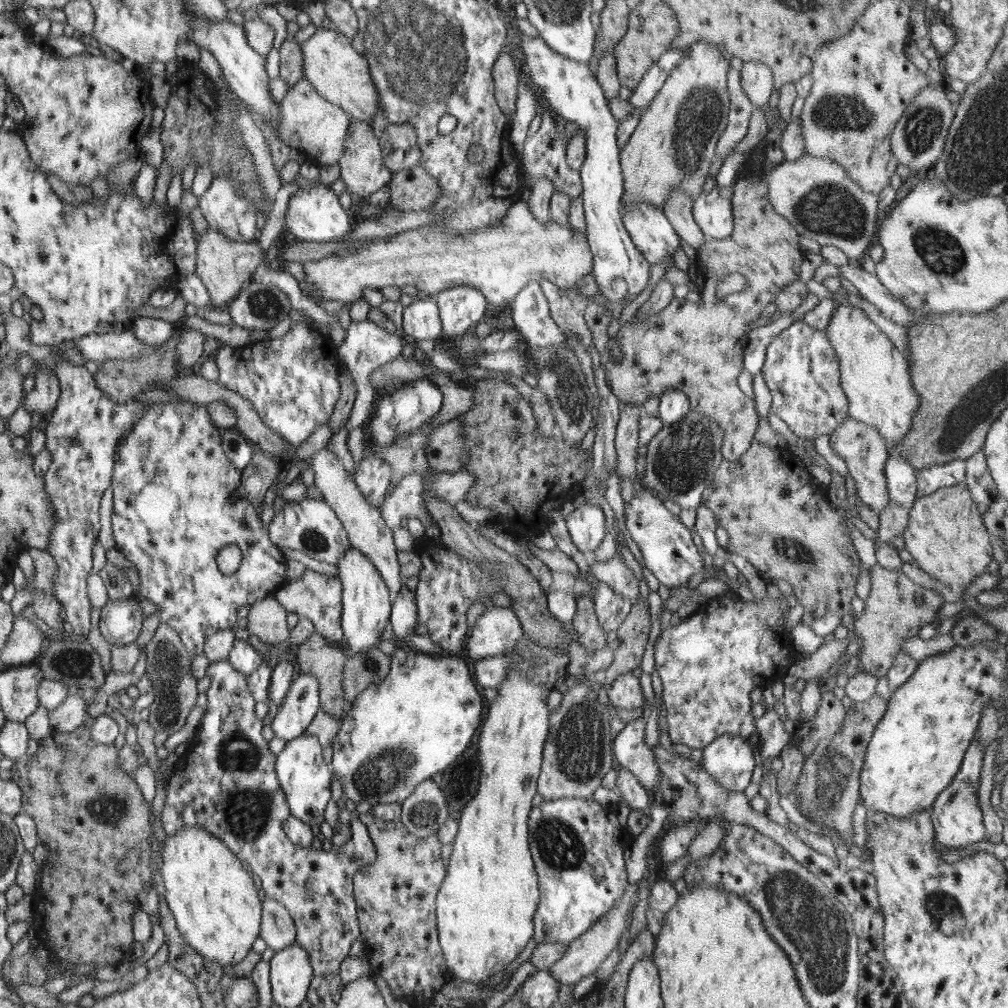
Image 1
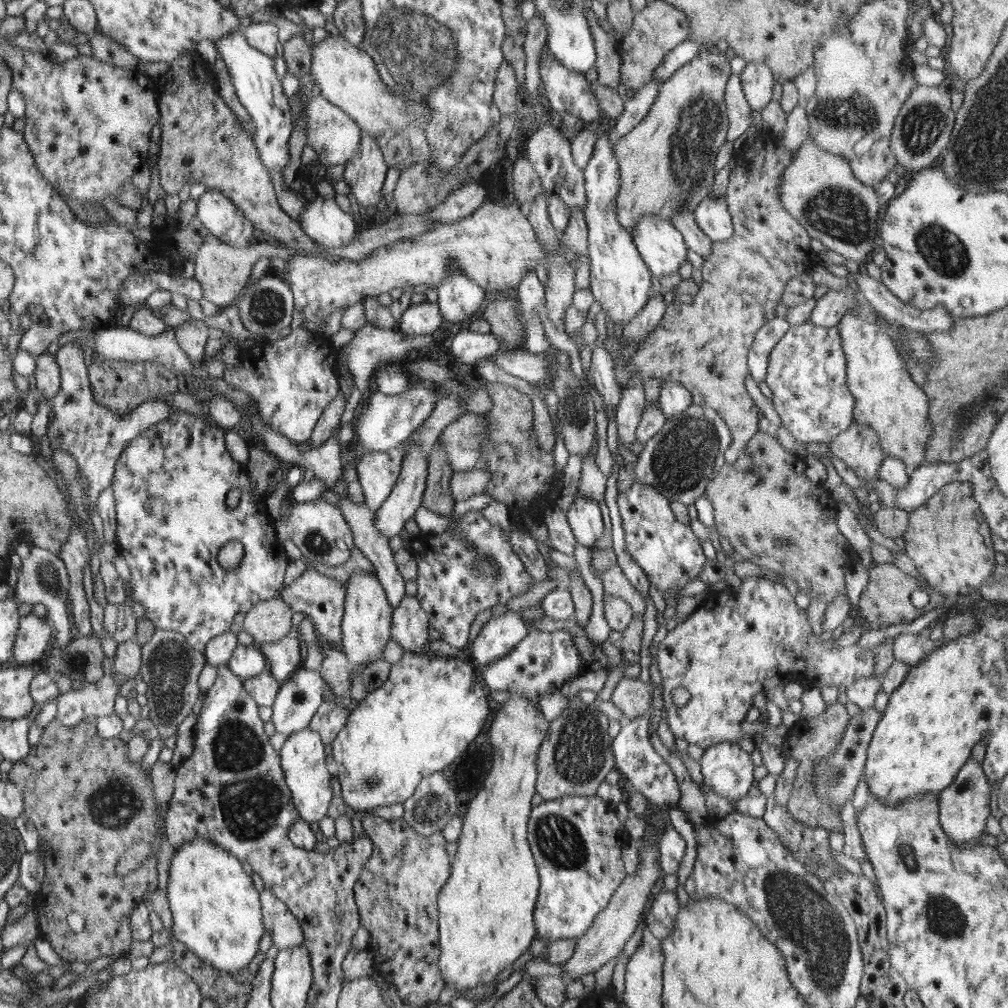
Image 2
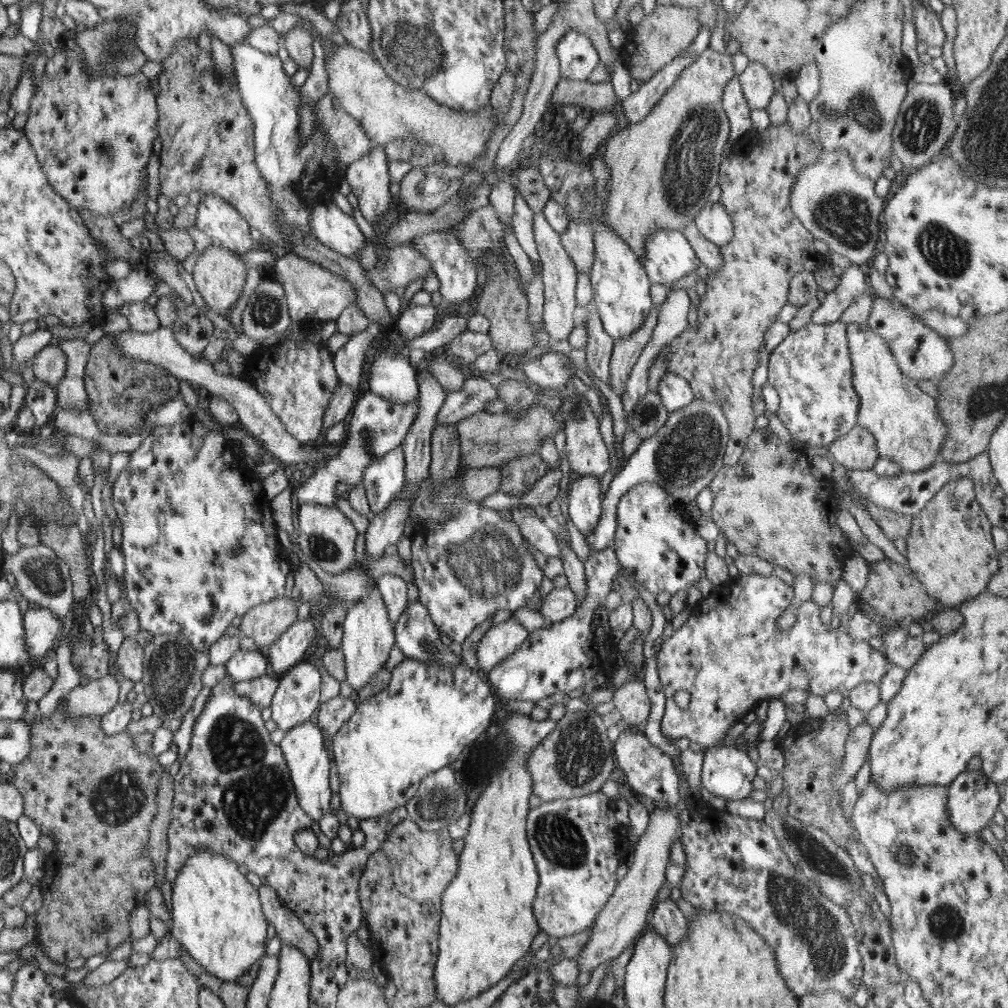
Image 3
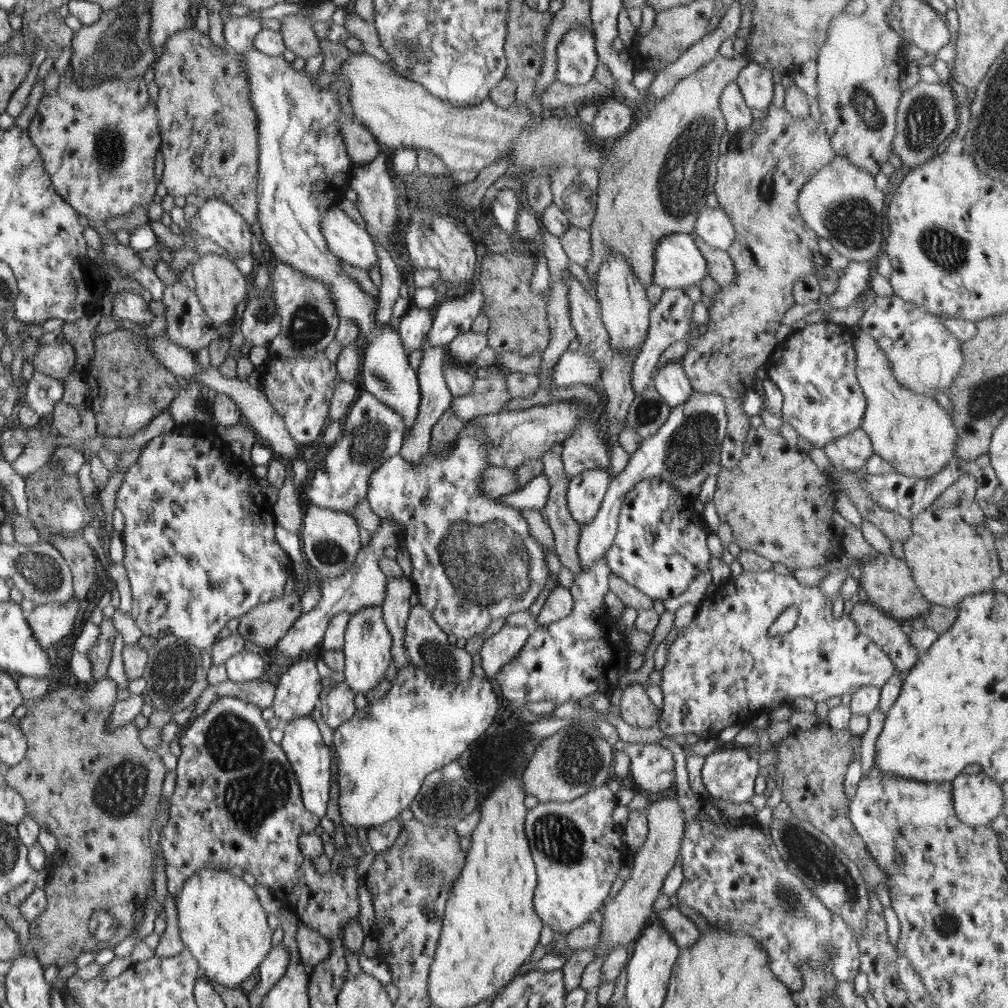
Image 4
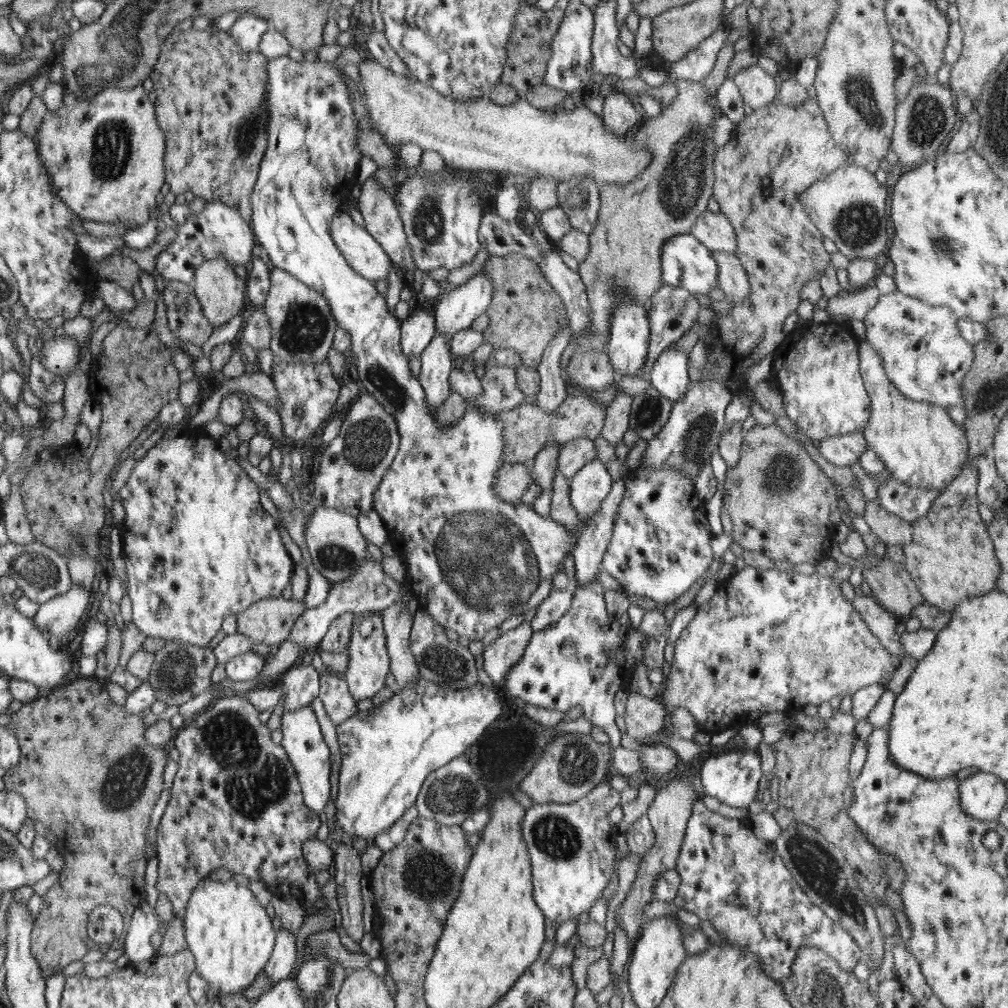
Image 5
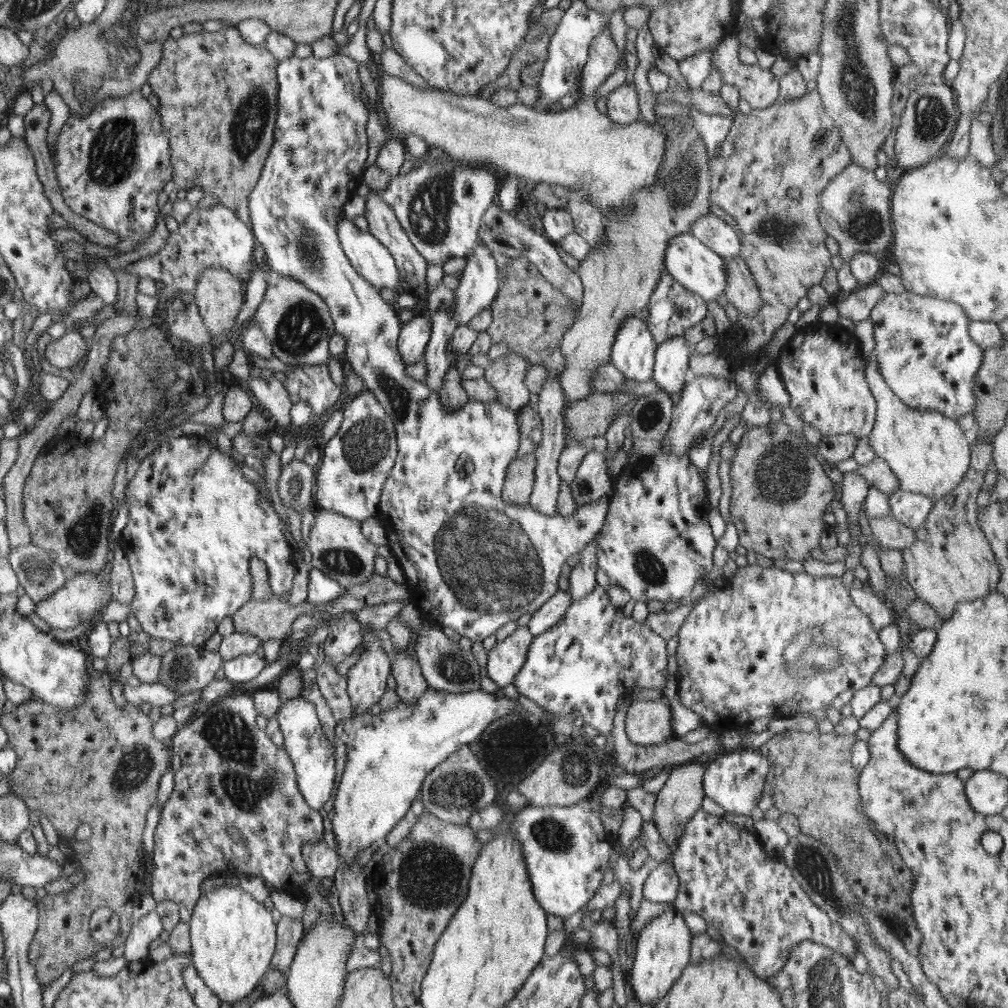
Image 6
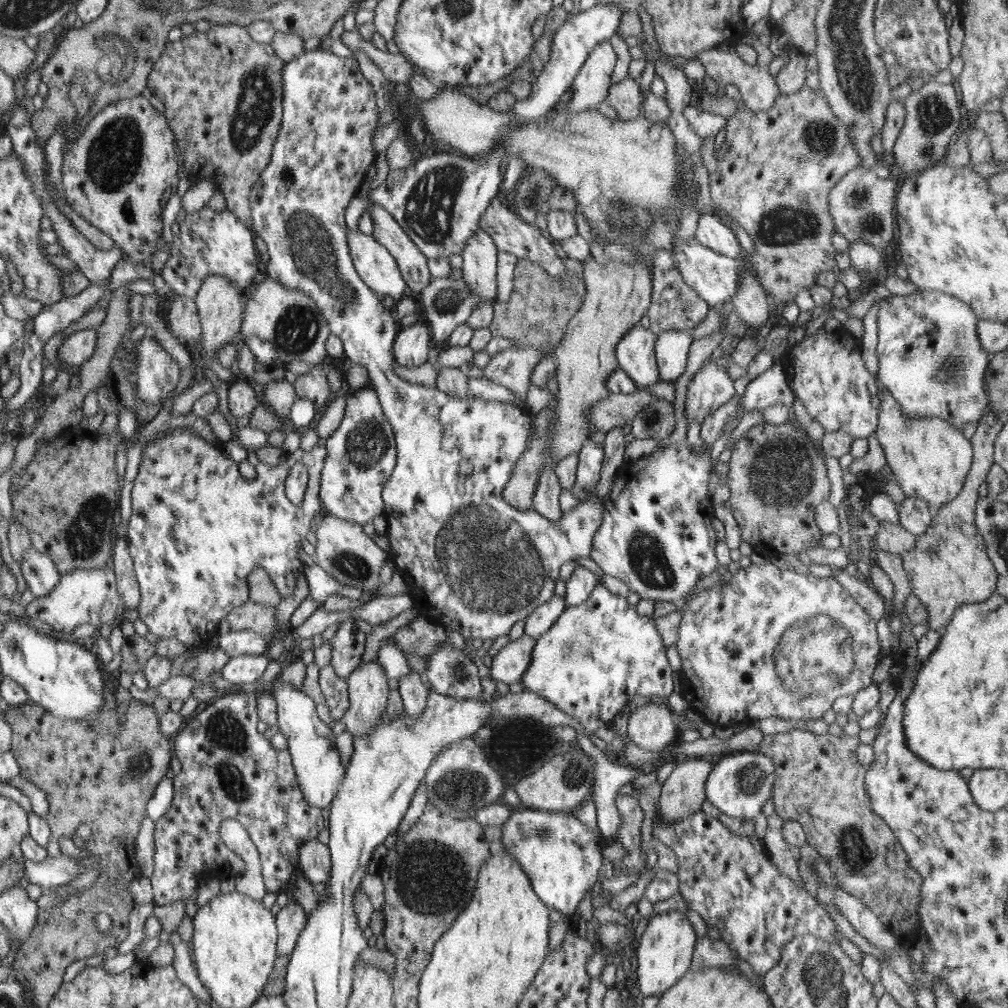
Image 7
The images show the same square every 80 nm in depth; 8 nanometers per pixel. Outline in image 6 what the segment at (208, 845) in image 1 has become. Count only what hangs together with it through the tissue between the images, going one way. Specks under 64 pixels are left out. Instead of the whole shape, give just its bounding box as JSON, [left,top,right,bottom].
[188,884,276,1002]

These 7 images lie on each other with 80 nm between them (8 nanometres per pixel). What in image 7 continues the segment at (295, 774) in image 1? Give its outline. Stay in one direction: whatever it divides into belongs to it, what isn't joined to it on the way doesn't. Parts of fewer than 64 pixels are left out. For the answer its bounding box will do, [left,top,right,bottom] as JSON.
[273,675,344,808]

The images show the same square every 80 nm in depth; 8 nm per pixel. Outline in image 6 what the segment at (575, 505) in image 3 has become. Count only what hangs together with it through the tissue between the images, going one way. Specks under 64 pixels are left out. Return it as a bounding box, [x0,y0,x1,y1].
[569,447,614,505]

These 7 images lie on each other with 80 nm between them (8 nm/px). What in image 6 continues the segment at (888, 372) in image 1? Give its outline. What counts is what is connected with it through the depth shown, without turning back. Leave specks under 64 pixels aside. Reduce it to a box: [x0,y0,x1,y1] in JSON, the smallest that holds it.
[864,355,971,502]

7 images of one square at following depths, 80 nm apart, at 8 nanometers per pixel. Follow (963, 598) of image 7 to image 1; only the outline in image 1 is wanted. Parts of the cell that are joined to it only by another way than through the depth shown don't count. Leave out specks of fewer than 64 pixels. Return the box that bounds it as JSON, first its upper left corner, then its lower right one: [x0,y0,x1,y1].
[903,482,993,589]

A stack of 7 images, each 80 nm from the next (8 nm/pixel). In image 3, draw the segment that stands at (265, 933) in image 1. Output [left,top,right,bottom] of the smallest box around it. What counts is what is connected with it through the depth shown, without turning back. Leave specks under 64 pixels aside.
[260,885,320,962]

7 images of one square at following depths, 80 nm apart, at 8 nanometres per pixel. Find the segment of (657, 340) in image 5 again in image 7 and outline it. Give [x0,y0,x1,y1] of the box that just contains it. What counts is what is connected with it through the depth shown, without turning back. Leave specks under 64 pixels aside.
[647,249,711,334]

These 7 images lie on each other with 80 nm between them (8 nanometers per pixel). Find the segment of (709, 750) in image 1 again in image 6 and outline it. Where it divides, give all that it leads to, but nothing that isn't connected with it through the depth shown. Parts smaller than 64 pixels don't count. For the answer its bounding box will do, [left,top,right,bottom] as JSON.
[702,749,772,815]

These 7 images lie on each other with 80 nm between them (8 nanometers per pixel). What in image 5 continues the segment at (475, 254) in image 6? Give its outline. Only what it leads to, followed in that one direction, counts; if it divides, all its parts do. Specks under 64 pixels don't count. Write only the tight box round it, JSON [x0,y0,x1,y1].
[436,270,492,340]

